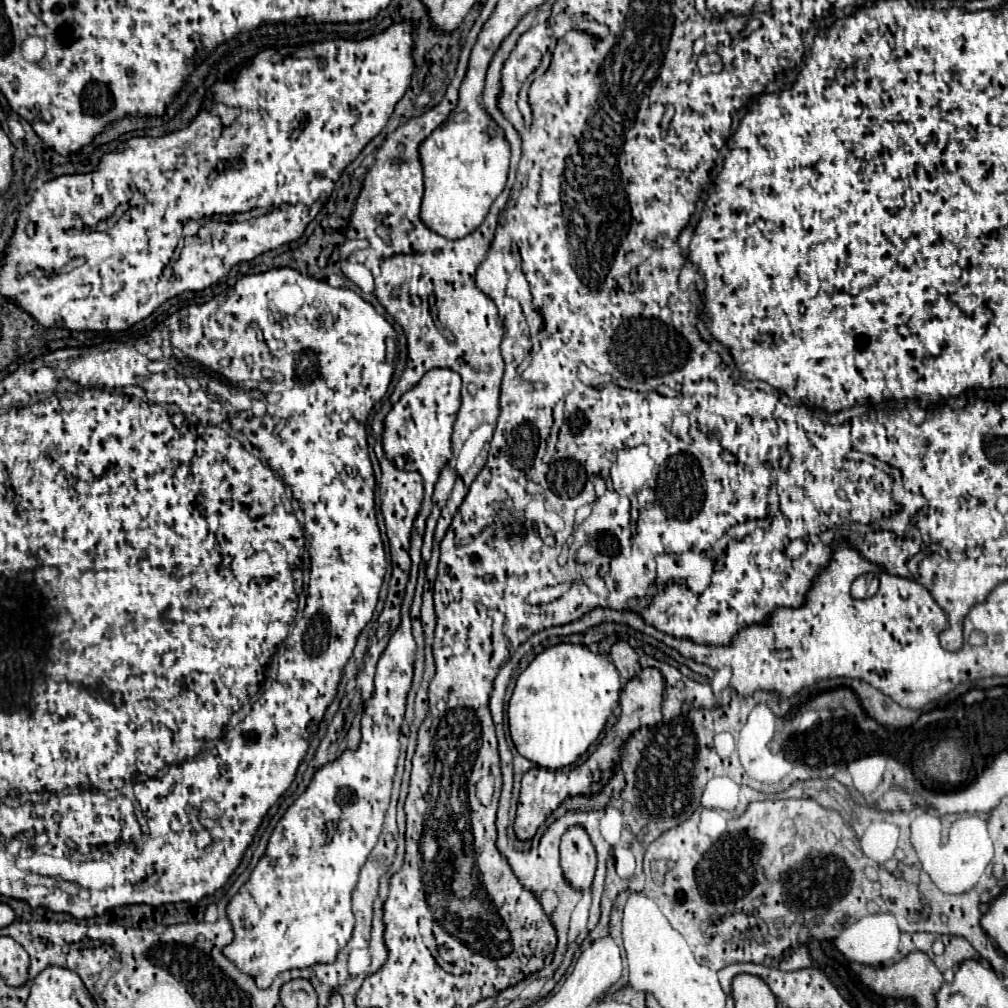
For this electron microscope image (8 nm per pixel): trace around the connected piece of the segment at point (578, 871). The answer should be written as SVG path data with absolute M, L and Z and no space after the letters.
M572 827L564 833L560 843L560 865L570 887L578 891L590 891L596 871L596 853L584 829Z

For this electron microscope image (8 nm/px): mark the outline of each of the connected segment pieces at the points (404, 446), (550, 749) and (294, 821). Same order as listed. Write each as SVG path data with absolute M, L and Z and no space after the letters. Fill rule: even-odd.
M430 369L410 391L400 397L398 403L392 405L384 419L382 443L386 457L396 469L418 471L424 479L424 501L418 521L428 519L438 473L452 457L450 437L452 421L456 421L456 409L460 409L460 375L452 369Z
M560 643L542 651L518 675L508 703L510 735L518 753L546 769L572 765L598 739L618 705L620 689L616 667L584 645Z
M412 537L410 557L412 557L412 577L408 581L404 605L402 605L402 621L400 627L392 633L384 653L380 655L376 667L376 687L372 697L364 703L362 713L362 741L356 751L344 751L336 761L322 765L308 789L288 807L284 817L278 821L276 829L270 835L266 853L260 857L254 867L250 879L238 893L230 899L226 907L226 915L234 929L234 939L230 945L222 949L224 957L230 959L242 973L254 977L260 989L268 989L278 973L290 969L304 969L316 963L334 963L338 951L350 941L354 929L354 913L352 913L352 891L358 881L358 873L366 863L366 857L374 849L378 835L382 831L384 813L392 795L392 781L396 773L397 760L400 753L400 725L404 721L406 695L412 685L412 667L416 655L416 643L410 629L410 605L414 597L416 573L420 565L420 547L422 537ZM332 821L334 837L330 843L324 841L324 825Z

